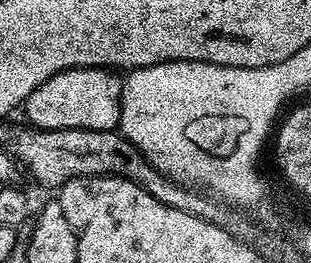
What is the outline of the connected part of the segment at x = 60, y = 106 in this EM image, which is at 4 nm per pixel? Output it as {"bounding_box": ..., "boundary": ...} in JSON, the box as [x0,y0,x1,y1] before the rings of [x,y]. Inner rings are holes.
{"bounding_box":[21,66,123,130],"boundary":[[[86,66],[80,70],[62,70],[57,76],[45,80],[45,84],[33,88],[31,95],[23,102],[21,113],[37,130],[113,130],[119,125],[122,93],[123,84],[118,73],[108,73],[106,69],[98,66]]]}

